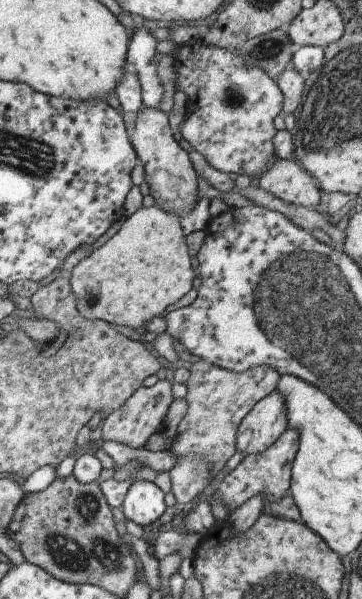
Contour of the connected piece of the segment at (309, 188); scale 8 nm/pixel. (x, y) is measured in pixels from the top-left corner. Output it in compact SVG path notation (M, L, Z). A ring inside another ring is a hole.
M277 161L260 177L260 188L294 206L315 209L321 201L319 182L300 163Z

